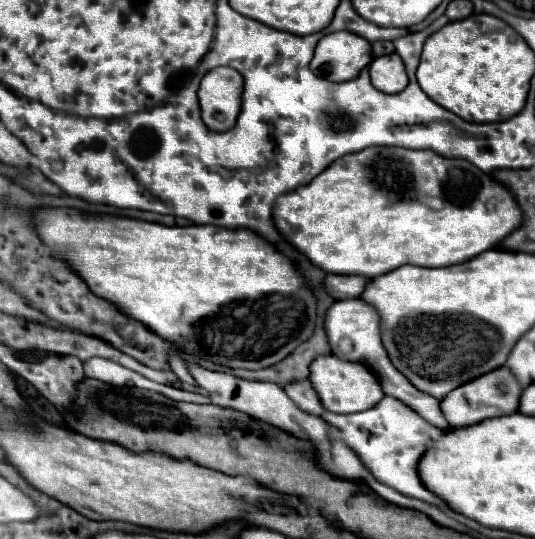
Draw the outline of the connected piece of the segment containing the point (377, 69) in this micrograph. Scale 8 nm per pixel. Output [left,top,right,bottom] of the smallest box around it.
[369,52,409,94]

